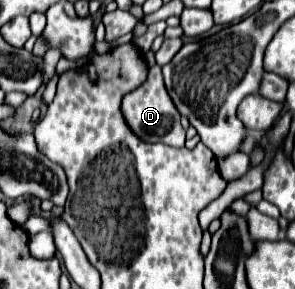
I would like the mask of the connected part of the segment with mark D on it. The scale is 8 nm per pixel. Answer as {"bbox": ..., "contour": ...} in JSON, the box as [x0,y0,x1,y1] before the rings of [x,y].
{"bbox":[122,66,184,148],"contour":[[[152,66],[148,70],[148,78],[146,82],[142,82],[136,90],[132,90],[130,94],[126,94],[122,98],[122,116],[128,124],[128,128],[138,134],[140,140],[144,142],[162,142],[174,148],[182,148],[184,146],[184,128],[180,126],[180,114],[178,110],[172,106],[170,96],[166,94],[164,82],[162,82],[162,68],[160,66]]]}

